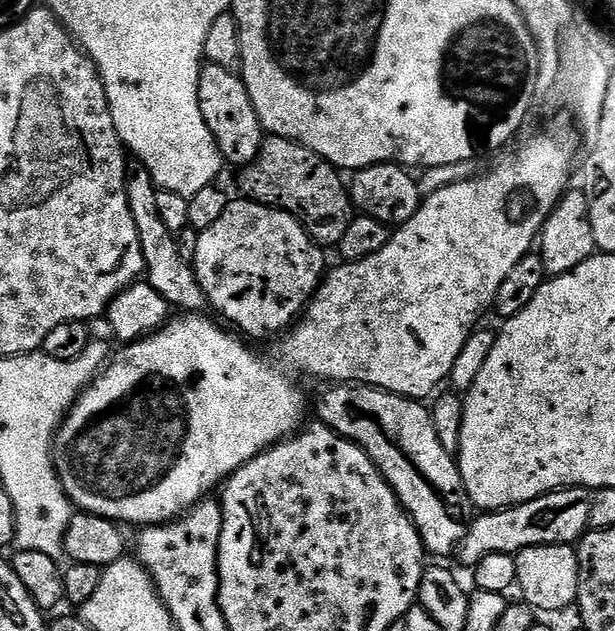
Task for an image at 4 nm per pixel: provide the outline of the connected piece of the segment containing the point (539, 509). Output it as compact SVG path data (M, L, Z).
M565 487L562 491L535 497L535 501L527 501L518 507L505 507L502 511L478 514L470 522L467 537L461 542L459 558L466 563L466 568L472 569L491 553L516 555L523 549L544 543L576 544L590 530L592 500L588 487Z

